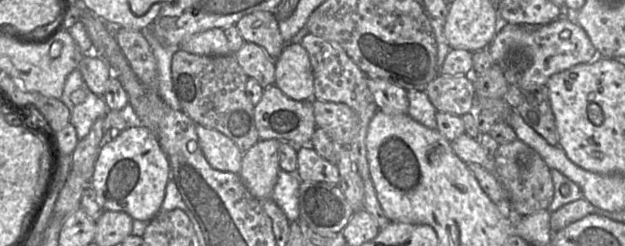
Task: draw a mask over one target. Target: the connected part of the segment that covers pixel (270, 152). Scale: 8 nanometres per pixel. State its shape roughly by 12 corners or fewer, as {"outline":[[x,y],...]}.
{"outline":[[259,140],[238,174],[256,199],[271,199],[281,171],[280,143]]}

